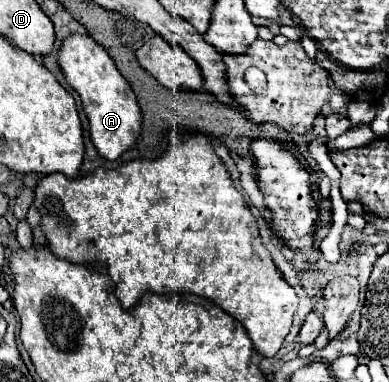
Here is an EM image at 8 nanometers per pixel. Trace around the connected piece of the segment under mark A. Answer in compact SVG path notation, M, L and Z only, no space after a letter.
M74 34L72 38L64 40L64 46L58 54L58 62L68 84L82 98L84 112L88 114L90 120L90 136L96 150L106 160L118 160L124 152L132 150L142 132L142 108L138 106L130 82L126 82L110 54L90 36Z

